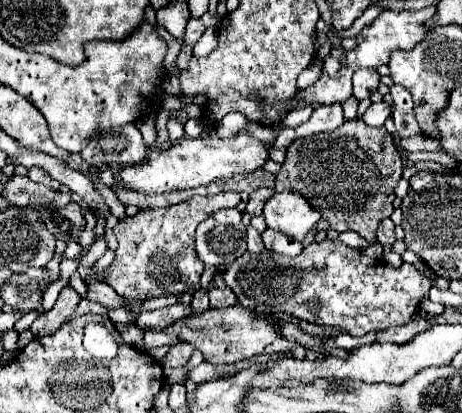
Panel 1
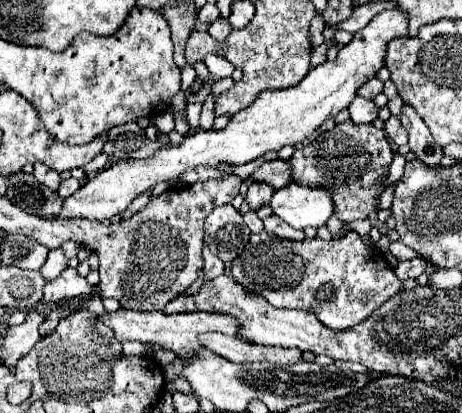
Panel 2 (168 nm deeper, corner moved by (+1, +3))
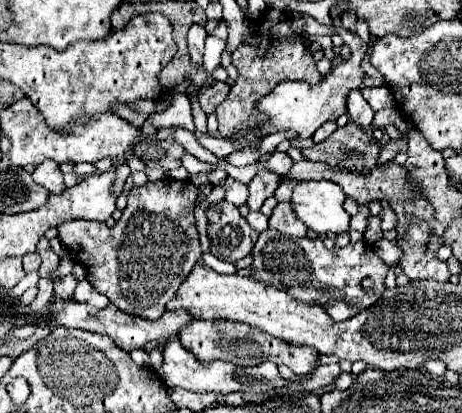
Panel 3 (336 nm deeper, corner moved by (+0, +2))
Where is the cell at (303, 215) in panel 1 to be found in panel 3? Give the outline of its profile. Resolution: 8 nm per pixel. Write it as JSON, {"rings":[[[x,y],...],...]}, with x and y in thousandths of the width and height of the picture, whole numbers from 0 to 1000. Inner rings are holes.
{"rings":[[[690,436],[690,441],[647,441],[630,470],[630,499],[652,538],[686,562],[738,567],[755,552],[755,518],[742,508],[747,465],[738,450]]]}

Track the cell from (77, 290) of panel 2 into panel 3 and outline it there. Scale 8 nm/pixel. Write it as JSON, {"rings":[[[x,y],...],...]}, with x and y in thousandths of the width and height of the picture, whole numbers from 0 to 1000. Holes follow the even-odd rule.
{"rings":[[[89,576],[89,586],[84,586],[84,596],[80,596],[80,610],[89,615],[89,625],[93,625],[93,639],[89,639],[89,649],[84,649],[84,668],[89,673],[106,673],[106,678],[123,678],[123,673],[115,673],[115,659],[128,649],[128,625],[123,625],[123,615],[110,605],[110,596],[106,596],[106,586],[97,581],[97,576]]]}

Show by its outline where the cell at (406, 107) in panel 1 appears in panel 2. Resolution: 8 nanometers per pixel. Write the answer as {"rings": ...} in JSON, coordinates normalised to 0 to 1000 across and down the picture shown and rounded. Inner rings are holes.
{"rings":[[[887,254],[874,259],[866,293],[883,312],[883,337],[887,337],[883,351],[887,351],[887,366],[900,375],[900,385],[909,385],[926,404],[948,404],[961,380],[957,356],[939,346],[926,308]]]}

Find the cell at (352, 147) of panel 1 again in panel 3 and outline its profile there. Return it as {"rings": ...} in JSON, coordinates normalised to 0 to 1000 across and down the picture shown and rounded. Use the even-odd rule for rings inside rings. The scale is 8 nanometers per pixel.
{"rings":[[[755,295],[742,310],[729,310],[708,339],[656,358],[652,373],[665,387],[703,392],[716,407],[755,412],[768,421],[799,421],[820,387],[825,349],[803,334],[781,305]]]}

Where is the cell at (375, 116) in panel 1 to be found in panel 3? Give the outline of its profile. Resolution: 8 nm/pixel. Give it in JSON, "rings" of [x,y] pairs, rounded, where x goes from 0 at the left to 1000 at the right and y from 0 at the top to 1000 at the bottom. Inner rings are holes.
{"rings":[[[764,218],[764,228],[755,228],[751,271],[755,271],[755,286],[760,286],[768,300],[786,305],[786,310],[803,305],[803,295],[807,295],[807,266],[803,266],[803,257],[790,247],[790,237],[781,232],[777,218]]]}

